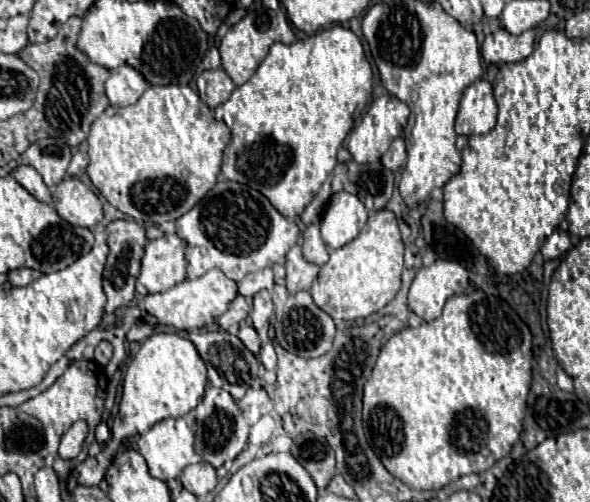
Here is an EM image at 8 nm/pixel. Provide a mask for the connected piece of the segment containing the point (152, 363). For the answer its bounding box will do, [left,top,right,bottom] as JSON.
[100,333,208,464]

